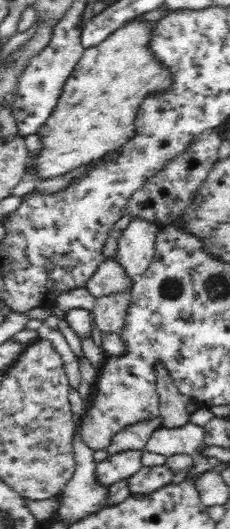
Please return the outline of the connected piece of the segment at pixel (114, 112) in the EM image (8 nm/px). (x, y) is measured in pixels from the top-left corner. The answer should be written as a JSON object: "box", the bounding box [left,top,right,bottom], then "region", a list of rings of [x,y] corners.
{"box":[27,20,171,180],"region":[[[129,20],[123,27],[120,27],[117,31],[111,33],[111,35],[108,35],[107,39],[99,43],[99,45],[85,48],[81,59],[77,61],[75,69],[71,71],[69,79],[67,79],[65,85],[63,85],[63,94],[59,102],[57,102],[57,105],[55,105],[53,113],[47,117],[47,121],[43,123],[43,127],[37,131],[37,134],[42,137],[42,150],[37,157],[29,158],[27,168],[36,167],[38,180],[51,179],[53,177],[59,177],[59,175],[63,175],[64,173],[69,173],[69,171],[73,171],[73,169],[77,169],[77,167],[81,167],[81,165],[87,165],[92,161],[104,157],[109,151],[115,151],[115,149],[119,148],[119,145],[125,145],[125,143],[131,140],[131,137],[135,135],[135,119],[137,119],[139,105],[141,105],[148,96],[152,94],[163,94],[165,89],[171,87],[171,70],[169,70],[165,64],[159,64],[159,60],[155,60],[155,56],[153,56],[153,52],[151,52],[151,48],[149,48],[151,29],[153,29],[153,22],[147,20]]]}

